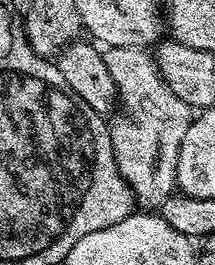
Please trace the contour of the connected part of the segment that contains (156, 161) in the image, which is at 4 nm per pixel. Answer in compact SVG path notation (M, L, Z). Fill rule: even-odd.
M108 47L103 50L104 62L114 79L119 104L124 105L132 121L121 125L108 125L112 140L114 163L122 179L132 189L135 204L144 211L159 210L162 203L171 197L176 189L176 163L178 147L190 127L194 110L168 86L168 82L156 70L156 62L148 57L143 48Z

